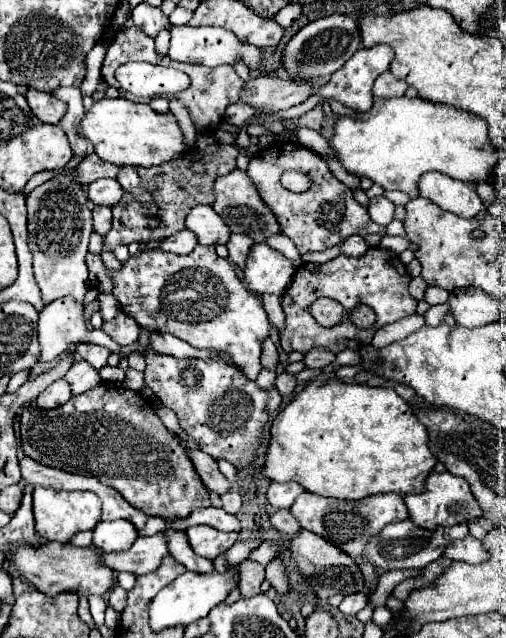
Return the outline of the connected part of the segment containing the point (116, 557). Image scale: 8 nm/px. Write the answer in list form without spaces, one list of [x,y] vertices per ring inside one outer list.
[[[154,534],[148,538],[138,538],[130,550],[122,552],[100,552],[100,562],[110,564],[112,570],[120,572],[132,572],[132,574],[146,574],[154,572],[162,558],[168,554],[166,548],[166,536],[164,534]]]

